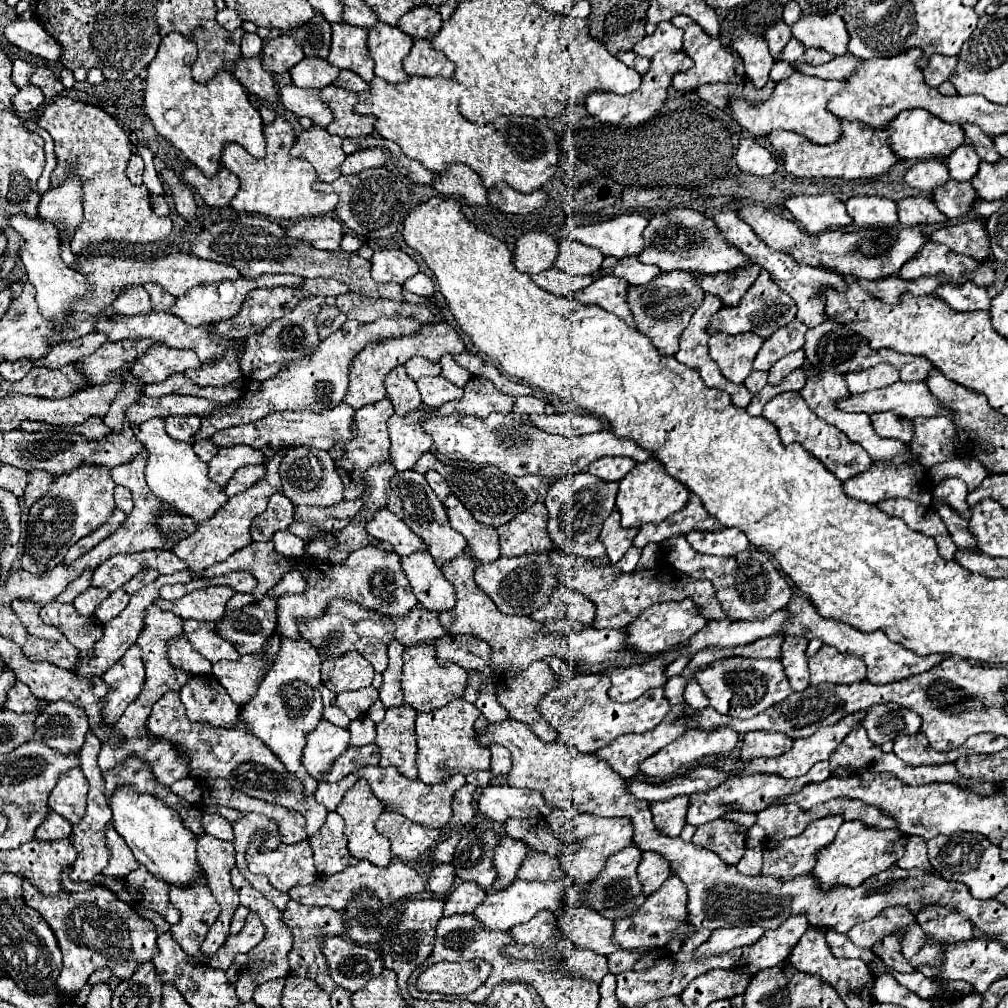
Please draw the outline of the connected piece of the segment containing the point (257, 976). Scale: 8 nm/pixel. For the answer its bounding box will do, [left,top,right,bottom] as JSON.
[231,867,293,1001]

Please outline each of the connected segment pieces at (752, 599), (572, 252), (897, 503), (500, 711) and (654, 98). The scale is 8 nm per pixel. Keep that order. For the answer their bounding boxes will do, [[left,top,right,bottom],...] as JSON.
[[663,535,793,621],[555,237,603,275],[879,499,957,561],[477,685,509,723],[585,51,695,125]]

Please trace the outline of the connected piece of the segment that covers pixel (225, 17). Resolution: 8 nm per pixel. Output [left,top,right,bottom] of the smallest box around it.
[217,9,243,31]

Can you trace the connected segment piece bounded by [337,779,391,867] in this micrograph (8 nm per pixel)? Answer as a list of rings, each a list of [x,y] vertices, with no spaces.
[[[359,779],[343,797],[343,801],[337,807],[337,813],[345,819],[345,835],[349,839],[349,853],[357,859],[367,859],[379,867],[389,865],[391,861],[391,843],[377,833],[375,823],[379,819],[379,815],[383,813],[383,805],[379,803],[379,799],[373,795],[373,791],[369,789],[369,783],[365,779]]]

